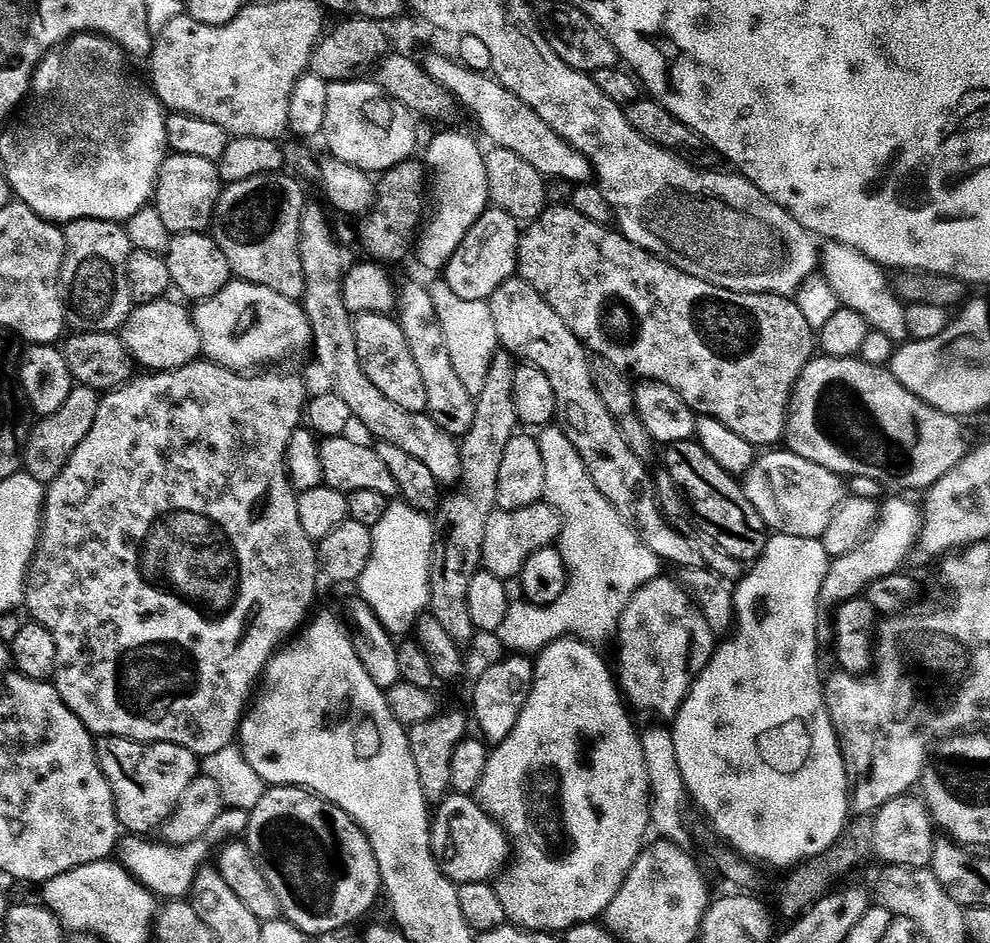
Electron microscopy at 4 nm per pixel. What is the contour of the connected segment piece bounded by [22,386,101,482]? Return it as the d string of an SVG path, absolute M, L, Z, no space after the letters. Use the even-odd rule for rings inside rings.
M73 387L72 393L62 406L49 416L37 419L32 433L28 436L28 445L23 445L23 471L41 482L50 482L64 468L70 454L74 452L90 432L100 405L101 393L94 388Z

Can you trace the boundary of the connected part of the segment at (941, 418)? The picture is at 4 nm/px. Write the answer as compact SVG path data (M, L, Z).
M820 354L817 357L817 360L816 357L809 359L808 365L802 370L800 377L796 379L796 387L792 389L792 398L788 405L786 444L794 454L798 454L810 462L818 462L818 466L826 466L826 470L835 472L841 478L861 476L862 478L870 478L877 485L885 484L888 488L920 488L919 490L932 488L934 482L938 482L938 478L950 474L950 470L954 470L954 466L958 466L958 462L962 462L962 458L968 456L970 443L968 444L968 436L964 433L963 426L960 425L963 423L957 417L942 413L925 404L913 393L904 389L902 385L897 383L887 367L879 364L867 364L861 358L850 356L826 356Z

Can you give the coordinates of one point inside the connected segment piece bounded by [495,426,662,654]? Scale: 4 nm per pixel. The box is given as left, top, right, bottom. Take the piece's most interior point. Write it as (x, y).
(606, 561)

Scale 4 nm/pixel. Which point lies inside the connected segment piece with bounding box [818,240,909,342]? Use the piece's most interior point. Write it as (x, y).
(859, 283)

